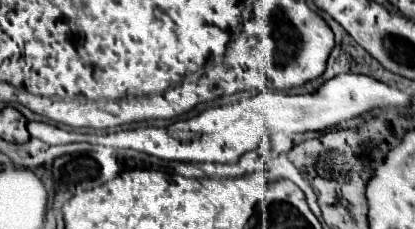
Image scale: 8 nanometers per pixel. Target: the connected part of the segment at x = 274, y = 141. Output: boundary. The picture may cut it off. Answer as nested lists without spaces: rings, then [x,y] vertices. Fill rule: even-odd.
[[[276,134],[276,136],[270,136],[270,148],[274,154],[282,154],[282,152],[288,152],[292,148],[292,140],[284,134]]]

